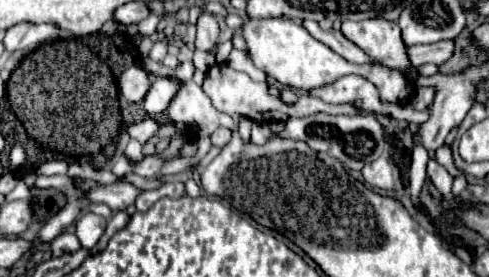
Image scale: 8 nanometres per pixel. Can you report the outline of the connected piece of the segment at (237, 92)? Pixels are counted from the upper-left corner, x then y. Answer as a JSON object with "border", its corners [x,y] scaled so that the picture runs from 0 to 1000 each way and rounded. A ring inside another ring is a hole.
{"border":[[[440,231],[440,238],[423,260],[419,296],[415,296],[415,332],[431,354],[431,375],[436,375],[444,397],[452,397],[452,404],[460,404],[460,412],[468,412],[468,419],[489,412],[501,426],[509,426],[509,433],[517,440],[546,440],[546,448],[554,448],[554,440],[562,440],[562,433],[566,433],[566,440],[583,440],[583,433],[591,433],[595,419],[616,426],[616,419],[632,419],[632,412],[644,412],[644,404],[710,412],[710,419],[730,419],[730,412],[738,412],[738,390],[734,390],[730,375],[722,375],[722,368],[710,368],[710,375],[669,375],[669,368],[661,368],[661,361],[652,361],[652,354],[636,354],[636,347],[632,347],[632,354],[616,354],[616,361],[603,368],[603,375],[583,375],[571,347],[562,354],[562,347],[554,347],[554,339],[546,332],[546,303],[542,303],[542,296],[517,296],[505,267],[485,260],[485,253],[468,245],[464,231]]]}

